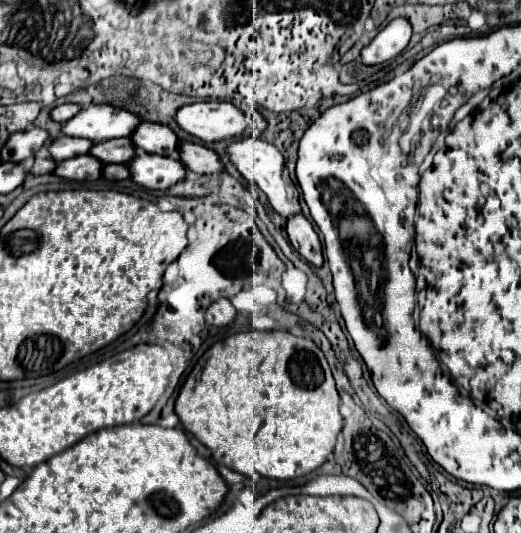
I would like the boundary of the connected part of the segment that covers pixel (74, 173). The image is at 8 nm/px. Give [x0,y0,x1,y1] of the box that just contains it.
[55,154,103,180]

